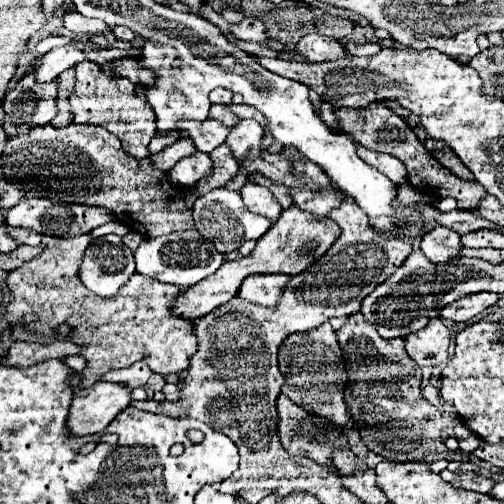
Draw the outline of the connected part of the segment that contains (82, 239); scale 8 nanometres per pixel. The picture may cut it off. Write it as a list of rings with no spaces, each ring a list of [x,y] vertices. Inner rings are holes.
[[[8,226],[8,234],[12,234],[12,238],[16,238],[18,244],[44,246],[44,254],[36,256],[32,262],[26,262],[18,270],[8,272],[8,286],[14,294],[14,300],[6,308],[8,320],[12,324],[20,324],[24,314],[34,312],[38,316],[38,320],[28,324],[26,328],[34,334],[48,334],[48,336],[56,336],[54,328],[58,324],[68,324],[72,328],[72,332],[70,332],[72,342],[84,346],[82,356],[88,360],[88,364],[82,372],[82,384],[80,386],[92,386],[96,380],[102,378],[102,374],[106,374],[110,370],[118,370],[118,368],[128,368],[138,360],[144,360],[150,366],[152,372],[158,372],[158,374],[164,374],[164,376],[166,374],[182,374],[188,368],[190,356],[198,350],[198,338],[196,338],[196,332],[194,332],[196,320],[182,318],[182,316],[174,314],[172,304],[176,302],[176,298],[180,294],[178,286],[164,284],[164,282],[158,282],[158,280],[152,280],[152,278],[134,273],[130,280],[120,288],[116,296],[102,298],[98,294],[92,294],[78,278],[80,262],[84,258],[84,250],[88,248],[90,234],[82,234],[82,236],[76,236],[76,238],[56,238],[56,236],[38,234],[30,228],[14,228],[14,226]]]

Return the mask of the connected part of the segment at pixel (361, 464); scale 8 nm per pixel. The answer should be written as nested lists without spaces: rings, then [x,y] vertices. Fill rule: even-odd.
[[[336,448],[332,452],[332,460],[334,460],[334,466],[338,466],[340,474],[344,476],[356,476],[368,470],[366,462],[360,460],[350,448]]]

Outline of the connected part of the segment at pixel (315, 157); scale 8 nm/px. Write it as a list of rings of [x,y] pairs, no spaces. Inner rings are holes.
[[[144,2],[144,10],[128,10],[128,14],[120,14],[120,24],[124,26],[116,26],[112,30],[116,38],[130,41],[134,34],[146,38],[142,62],[148,68],[156,70],[160,76],[154,88],[146,88],[148,102],[156,112],[156,124],[160,132],[176,130],[176,120],[204,120],[210,110],[208,94],[218,86],[240,92],[246,104],[252,104],[264,114],[266,128],[274,136],[274,142],[280,142],[284,146],[292,144],[302,156],[318,164],[324,174],[338,186],[338,190],[350,196],[368,214],[370,226],[374,230],[396,238],[402,236],[402,226],[398,224],[396,216],[400,186],[374,166],[366,164],[356,154],[354,142],[350,138],[328,128],[314,114],[312,102],[308,98],[308,86],[264,70],[258,62],[254,62],[252,56],[236,48],[232,40],[220,34],[220,28],[216,24],[204,20],[198,14],[176,12],[156,2]],[[226,56],[234,56],[236,62],[224,62]]]

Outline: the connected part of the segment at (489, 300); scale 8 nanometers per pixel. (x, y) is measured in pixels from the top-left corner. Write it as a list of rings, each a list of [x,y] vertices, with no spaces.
[[[478,292],[478,294],[468,294],[462,296],[458,300],[454,300],[452,304],[442,308],[442,316],[454,322],[468,322],[472,320],[476,314],[480,314],[484,308],[492,306],[498,300],[496,294],[492,292]]]

